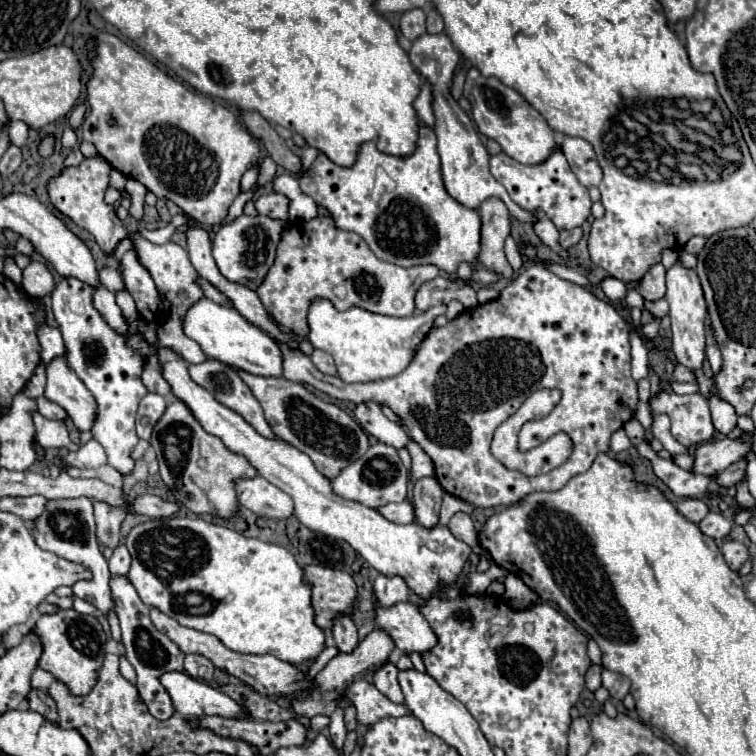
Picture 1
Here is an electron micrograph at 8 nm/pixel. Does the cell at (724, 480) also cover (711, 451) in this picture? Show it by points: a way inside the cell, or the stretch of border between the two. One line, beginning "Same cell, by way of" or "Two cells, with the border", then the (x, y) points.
Two cells, with the border (716, 476), (720, 475), (724, 470), (726, 470), (726, 468), (728, 468), (728, 466), (734, 464), (734, 462), (738, 462), (740, 458), (746, 457)

